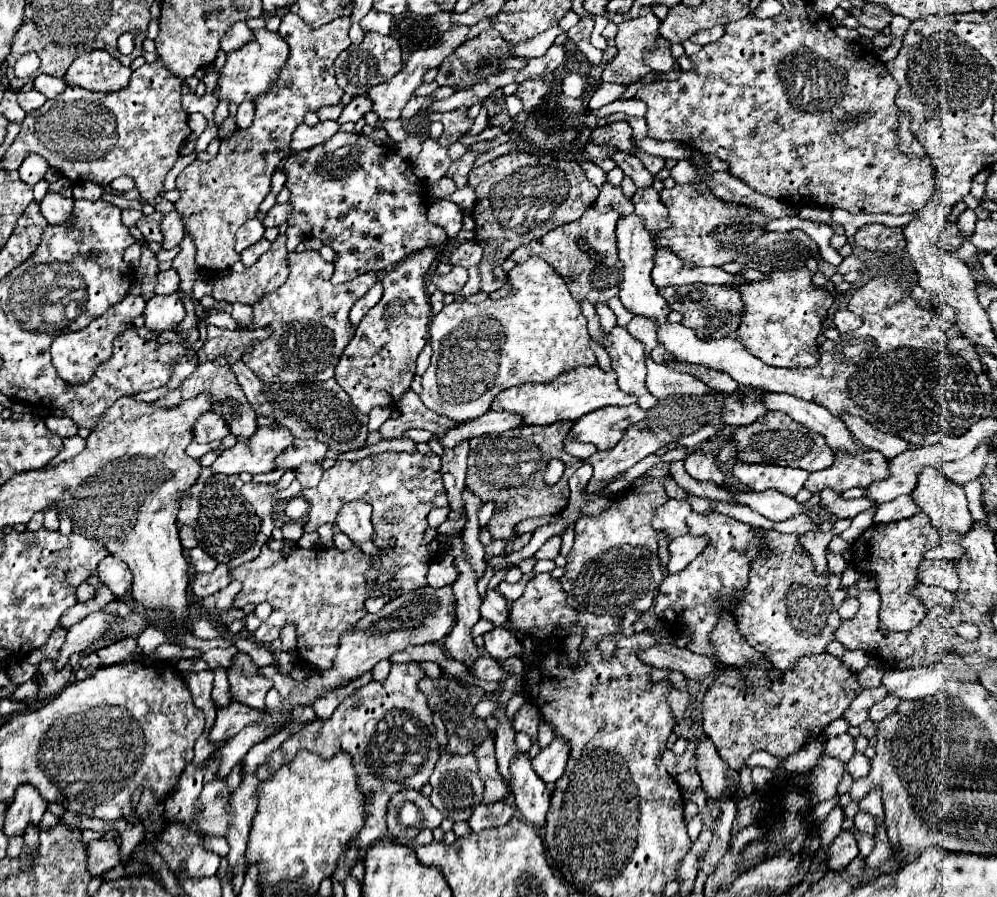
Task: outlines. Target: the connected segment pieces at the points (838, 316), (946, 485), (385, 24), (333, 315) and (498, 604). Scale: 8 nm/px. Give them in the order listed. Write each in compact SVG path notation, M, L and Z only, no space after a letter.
M837 310L833 316L833 322L835 322L835 328L839 332L851 332L851 330L857 330L861 326L859 316L855 316L849 310Z
M927 468L921 472L919 476L919 484L917 488L913 490L913 500L921 506L921 510L931 518L931 524L933 528L941 534L941 536L947 536L951 532L955 534L967 534L973 526L973 518L967 510L967 498L965 498L965 492L961 486L953 484L953 482L947 482L937 468Z
M371 10L361 22L359 22L361 30L367 34L367 32L377 32L377 34L389 34L389 26L391 26L391 16L389 14L381 14L381 12L375 12Z
M305 250L301 254L289 252L289 278L283 286L273 292L261 296L257 304L253 304L253 322L249 326L237 326L243 330L271 328L271 336L253 344L253 350L243 356L243 362L259 376L265 384L283 384L283 382L319 382L335 376L335 366L343 348L355 334L355 328L349 322L351 306L377 282L375 272L365 272L347 284L331 284L331 262L325 262L319 252Z
M487 590L487 596L481 602L481 616L491 620L495 626L507 624L509 622L507 600L497 590Z

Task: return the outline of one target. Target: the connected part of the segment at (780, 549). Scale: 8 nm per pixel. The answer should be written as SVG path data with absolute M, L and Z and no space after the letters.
M755 528L757 536L747 546L747 556L751 560L749 582L735 600L735 622L741 636L747 640L751 648L761 652L771 664L779 670L793 668L795 660L803 654L821 654L825 646L835 638L833 632L841 624L837 608L847 598L847 590L841 588L841 574L827 570L825 574L817 574L811 556L797 542L795 534L781 534L777 530L761 530Z

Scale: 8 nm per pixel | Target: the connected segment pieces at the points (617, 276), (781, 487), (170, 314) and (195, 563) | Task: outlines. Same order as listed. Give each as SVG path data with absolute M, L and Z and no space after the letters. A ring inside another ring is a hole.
M591 206L581 216L581 220L559 226L559 228L547 232L541 240L533 240L533 242L517 248L511 254L511 260L515 260L519 264L519 262L527 260L529 256L539 256L539 258L547 260L555 268L555 272L559 272L567 280L569 290L575 300L587 298L591 304L607 302L609 298L619 294L619 284L621 284L621 274L623 274L623 268L617 258L617 238L615 238L617 218L619 216L615 210L603 214L603 212L595 212L595 208ZM573 276L575 276L575 280L569 282L569 278L573 278Z
M737 462L733 468L733 474L741 484L745 484L749 490L767 490L775 488L785 496L797 496L797 492L803 488L809 472L795 470L795 468L783 468L783 466L769 466L769 464L743 464Z
M179 294L171 296L155 296L147 302L147 308L143 312L145 326L155 332L163 330L175 330L175 326L185 318L185 308L179 298Z
M193 548L193 550L189 552L189 558L191 558L191 566L193 566L197 572L213 572L215 566L217 566L217 562L215 562L211 556L207 556L201 548Z

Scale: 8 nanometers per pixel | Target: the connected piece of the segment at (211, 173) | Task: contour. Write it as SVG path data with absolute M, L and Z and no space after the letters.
M287 12L281 18L279 34L289 44L289 58L269 92L255 98L253 124L247 130L237 130L231 138L221 140L221 150L215 160L195 160L177 176L181 198L175 202L175 212L183 216L185 234L191 236L197 248L195 260L199 268L225 272L241 260L235 252L235 232L249 218L255 218L259 204L269 194L271 176L277 164L289 156L295 128L303 124L307 112L317 112L321 106L341 102L345 92L337 86L333 62L351 46L349 28L351 16L341 16L321 28L313 28L297 14Z

